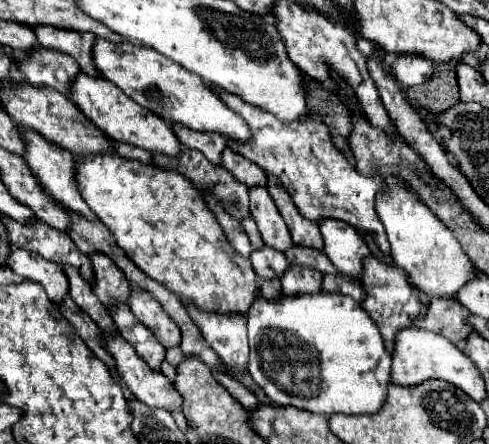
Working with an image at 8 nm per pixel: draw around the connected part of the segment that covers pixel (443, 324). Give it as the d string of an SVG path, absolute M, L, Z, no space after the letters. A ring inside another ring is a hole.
M433 297L427 307L427 315L415 319L415 327L439 333L453 345L461 345L471 333L471 327L467 327L465 323L467 315L469 311L455 299Z

